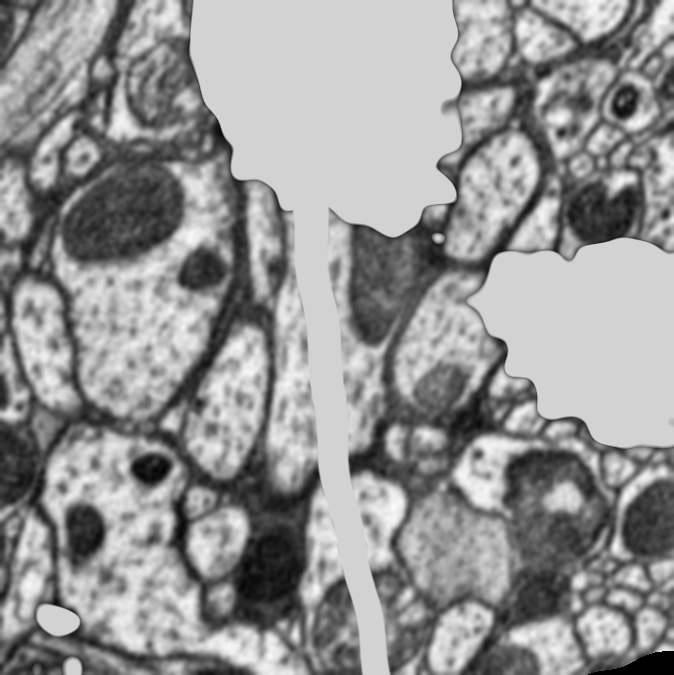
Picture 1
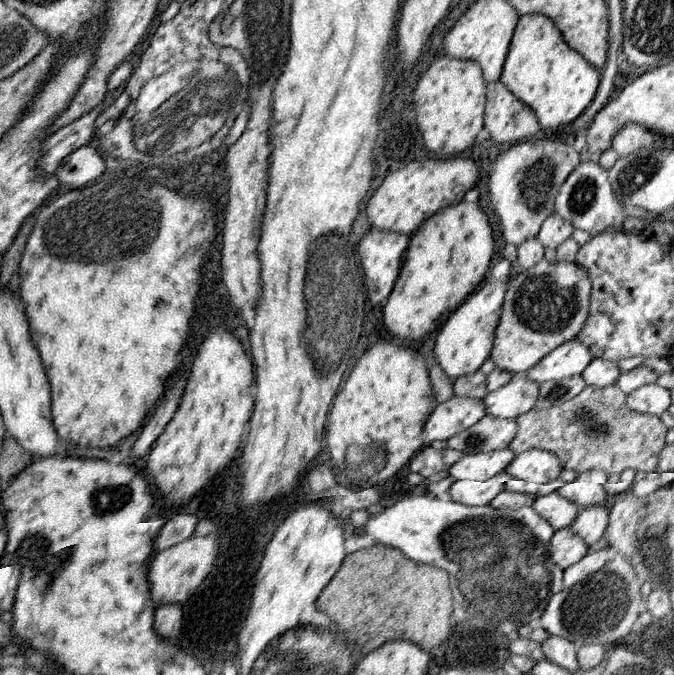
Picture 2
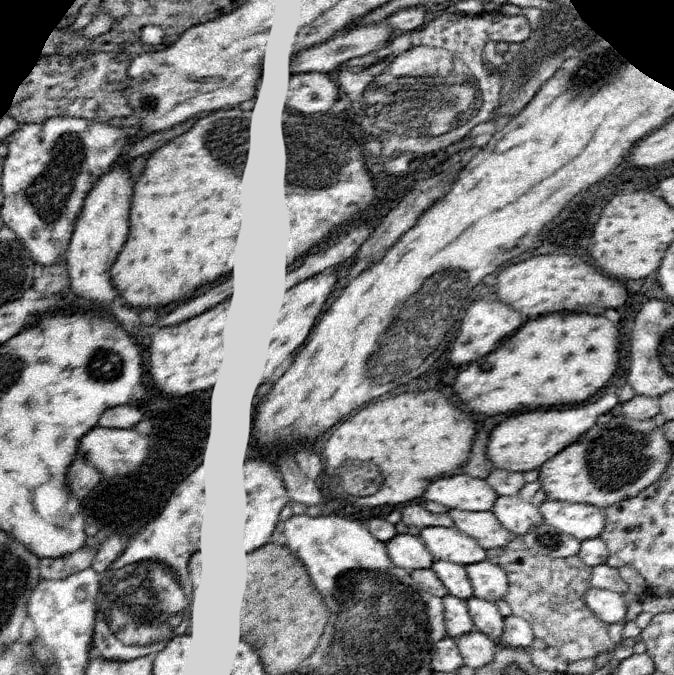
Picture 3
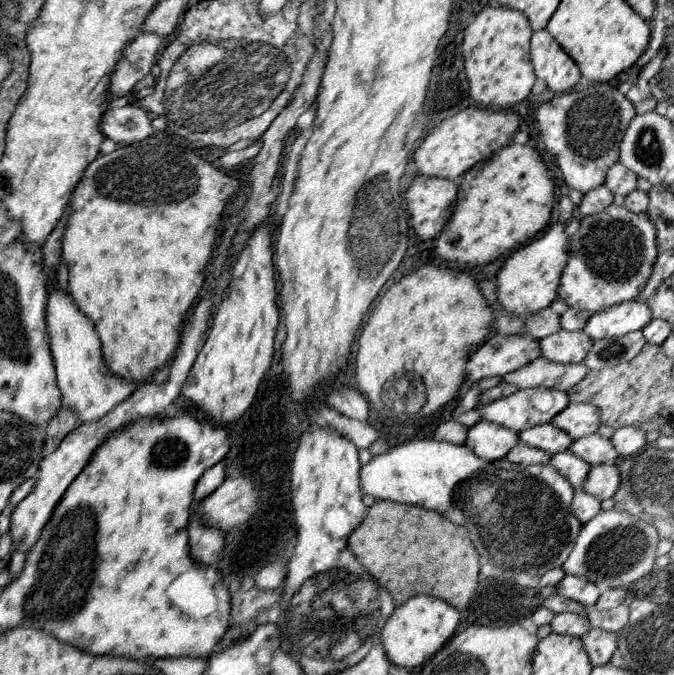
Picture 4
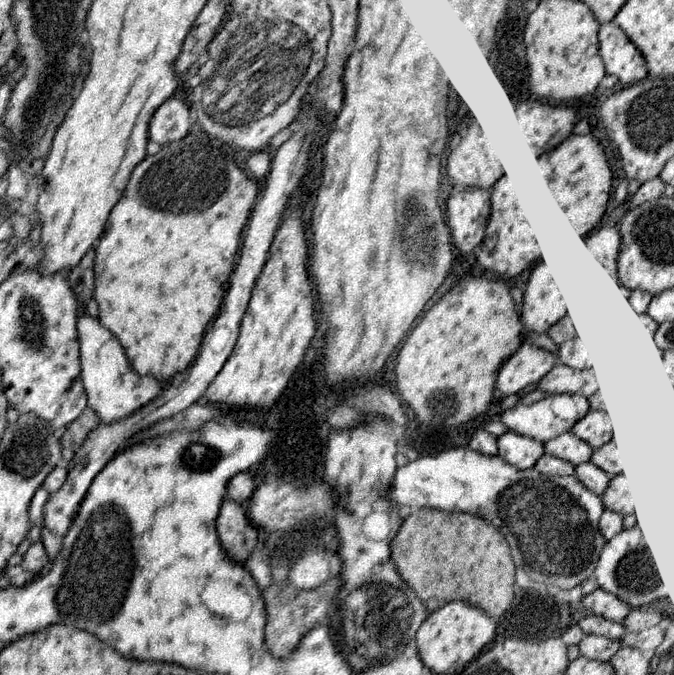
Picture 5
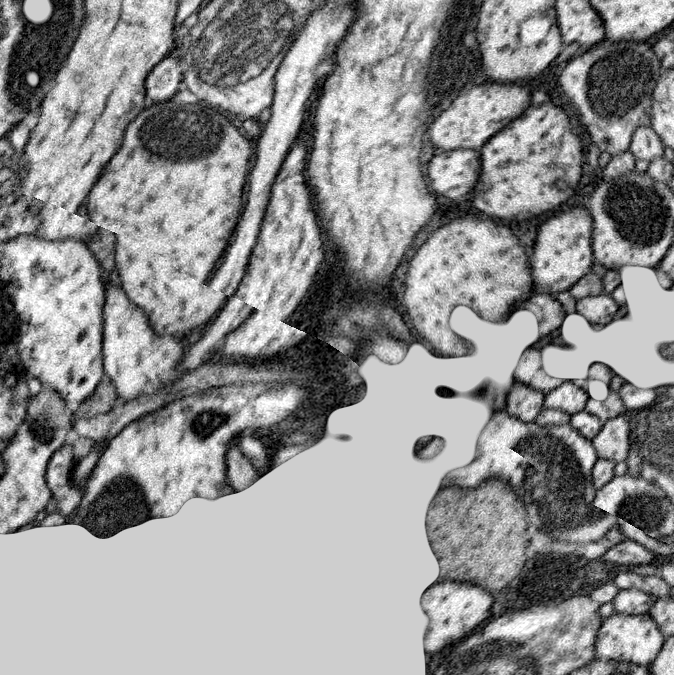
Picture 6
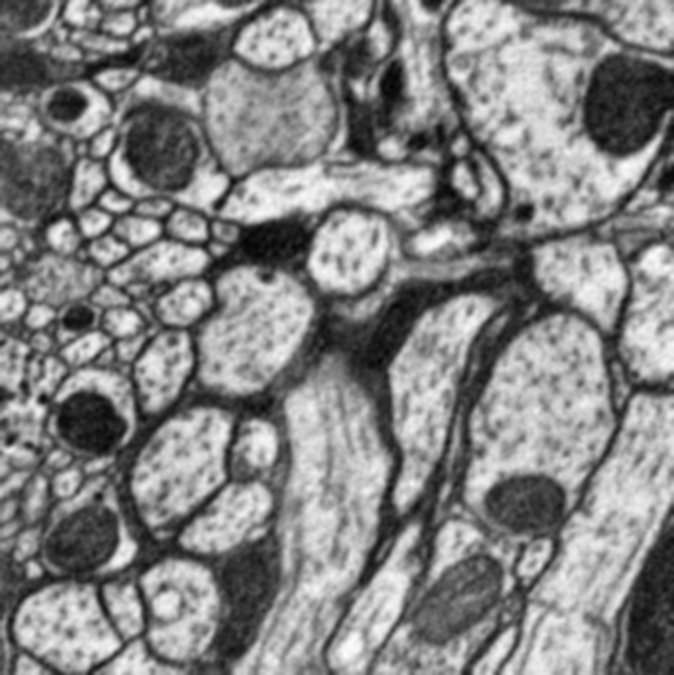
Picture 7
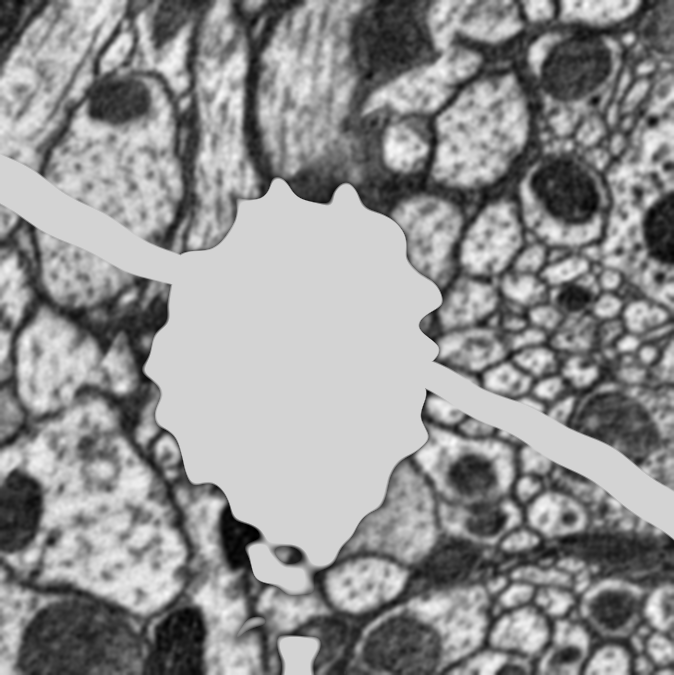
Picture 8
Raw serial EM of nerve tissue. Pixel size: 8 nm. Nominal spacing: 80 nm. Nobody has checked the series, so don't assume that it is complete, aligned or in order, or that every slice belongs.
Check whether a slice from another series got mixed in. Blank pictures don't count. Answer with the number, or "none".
none

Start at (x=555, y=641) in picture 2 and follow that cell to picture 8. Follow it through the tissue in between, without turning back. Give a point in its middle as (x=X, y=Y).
(x=523, y=540)

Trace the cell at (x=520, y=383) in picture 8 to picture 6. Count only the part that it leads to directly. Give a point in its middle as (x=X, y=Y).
(x=568, y=397)

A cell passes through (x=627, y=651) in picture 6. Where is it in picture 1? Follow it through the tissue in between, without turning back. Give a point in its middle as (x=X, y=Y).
(x=604, y=632)

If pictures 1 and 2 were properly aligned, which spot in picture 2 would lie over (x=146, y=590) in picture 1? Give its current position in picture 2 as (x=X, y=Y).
(x=101, y=606)

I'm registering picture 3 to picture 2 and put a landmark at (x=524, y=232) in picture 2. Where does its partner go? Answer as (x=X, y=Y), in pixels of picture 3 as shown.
(x=648, y=385)

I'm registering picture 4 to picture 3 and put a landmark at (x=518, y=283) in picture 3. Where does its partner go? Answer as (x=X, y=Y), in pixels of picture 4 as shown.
(x=436, y=155)

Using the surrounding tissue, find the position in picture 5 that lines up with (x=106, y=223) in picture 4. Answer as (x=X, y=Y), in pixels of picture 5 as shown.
(x=141, y=237)

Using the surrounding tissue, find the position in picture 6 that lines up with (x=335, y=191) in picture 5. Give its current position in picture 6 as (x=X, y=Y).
(x=328, y=148)

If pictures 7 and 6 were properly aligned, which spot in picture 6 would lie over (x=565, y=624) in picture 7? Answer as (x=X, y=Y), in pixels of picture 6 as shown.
(x=138, y=12)

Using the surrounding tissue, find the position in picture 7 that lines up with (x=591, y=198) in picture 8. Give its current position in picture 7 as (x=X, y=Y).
(x=67, y=420)

